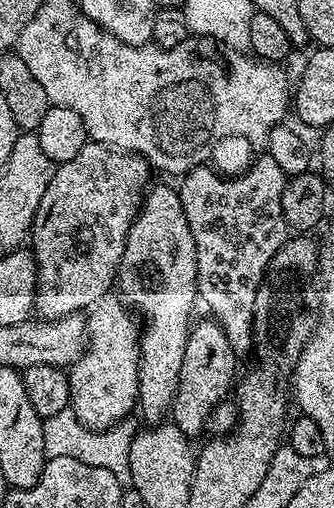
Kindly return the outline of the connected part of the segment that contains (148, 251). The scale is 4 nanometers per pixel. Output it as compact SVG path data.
M151 186L145 192L138 214L134 216L130 226L116 280L117 290L122 290L121 302L133 308L144 320L138 345L138 402L136 407L139 412L142 410L143 424L146 425L161 423L171 414L176 389L180 385L180 365L184 361L184 345L188 345L192 326L190 314L194 311L194 302L197 304L200 299L196 241L192 237L192 229L188 229L188 217L184 213L184 205L173 186L153 187Z

